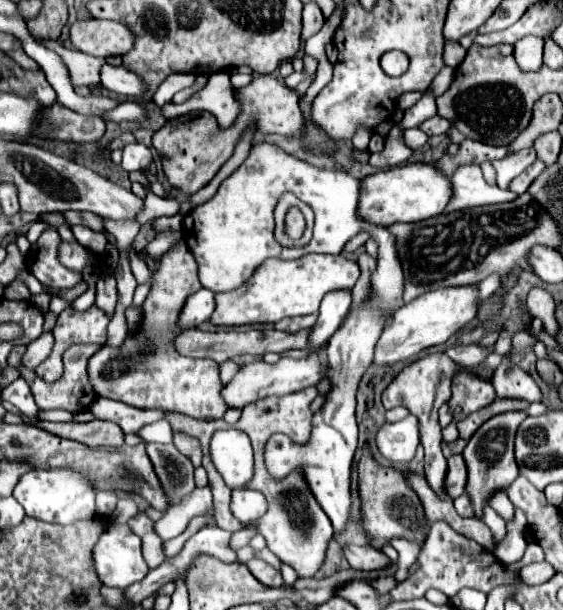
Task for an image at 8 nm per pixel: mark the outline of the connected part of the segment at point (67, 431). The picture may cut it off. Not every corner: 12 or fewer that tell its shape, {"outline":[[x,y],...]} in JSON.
{"outline":[[49,423],[37,427],[91,447],[123,445],[117,423]]}

